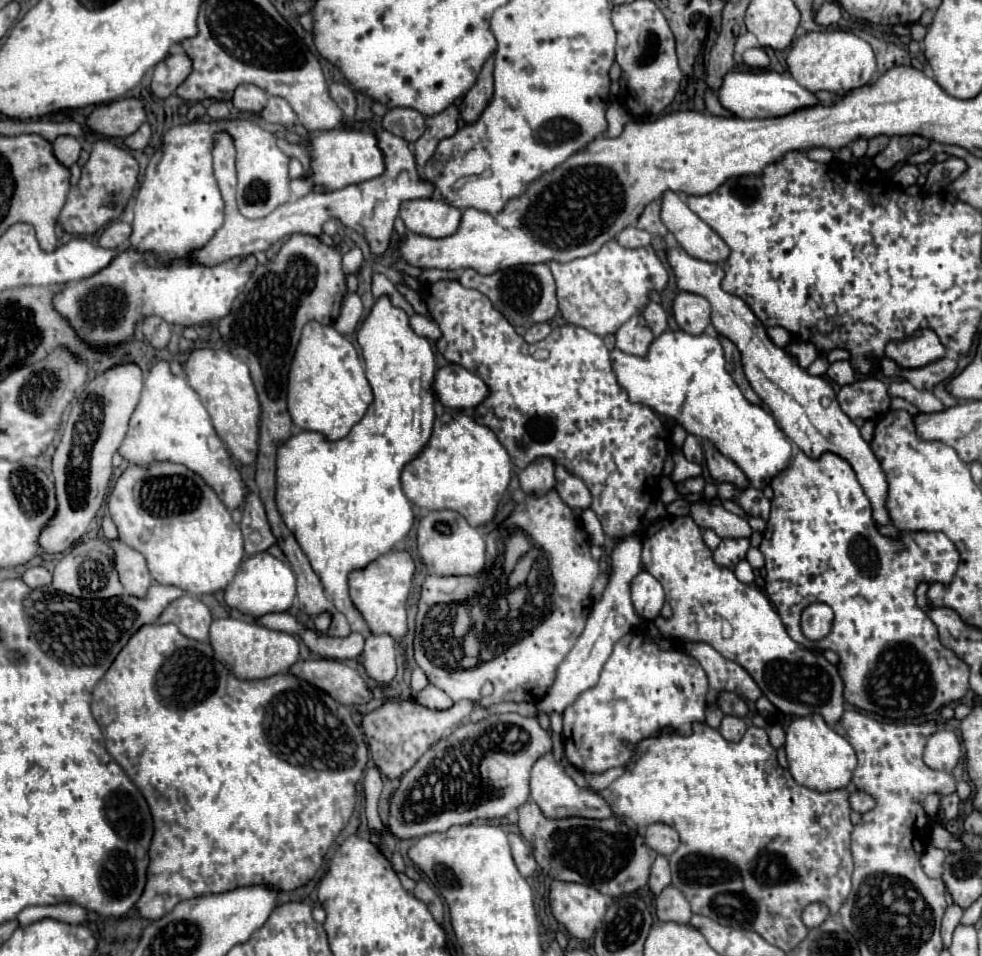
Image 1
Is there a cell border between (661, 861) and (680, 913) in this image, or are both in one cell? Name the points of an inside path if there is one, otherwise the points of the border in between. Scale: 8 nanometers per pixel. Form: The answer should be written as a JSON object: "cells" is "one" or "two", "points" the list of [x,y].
{"cells":"two","points":[[653,898],[658,897],[662,893],[662,890],[666,888],[666,886],[671,885]]}

